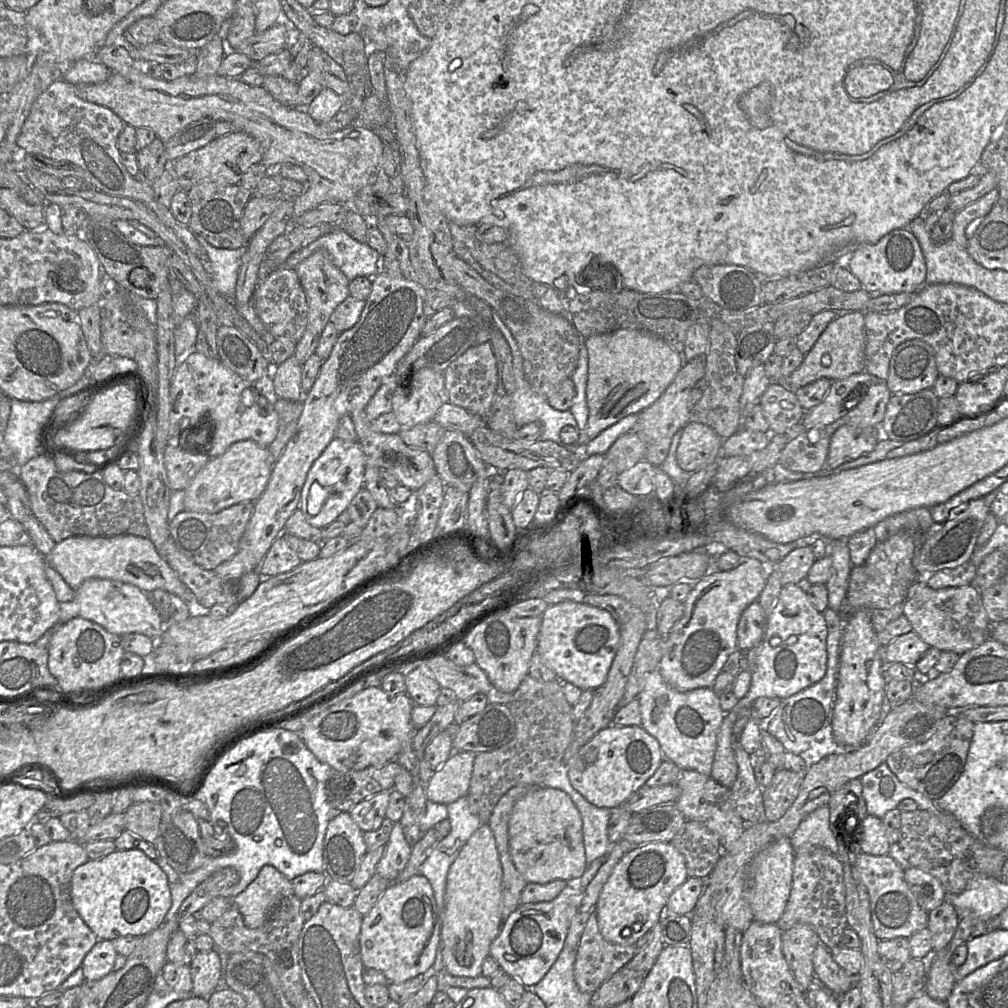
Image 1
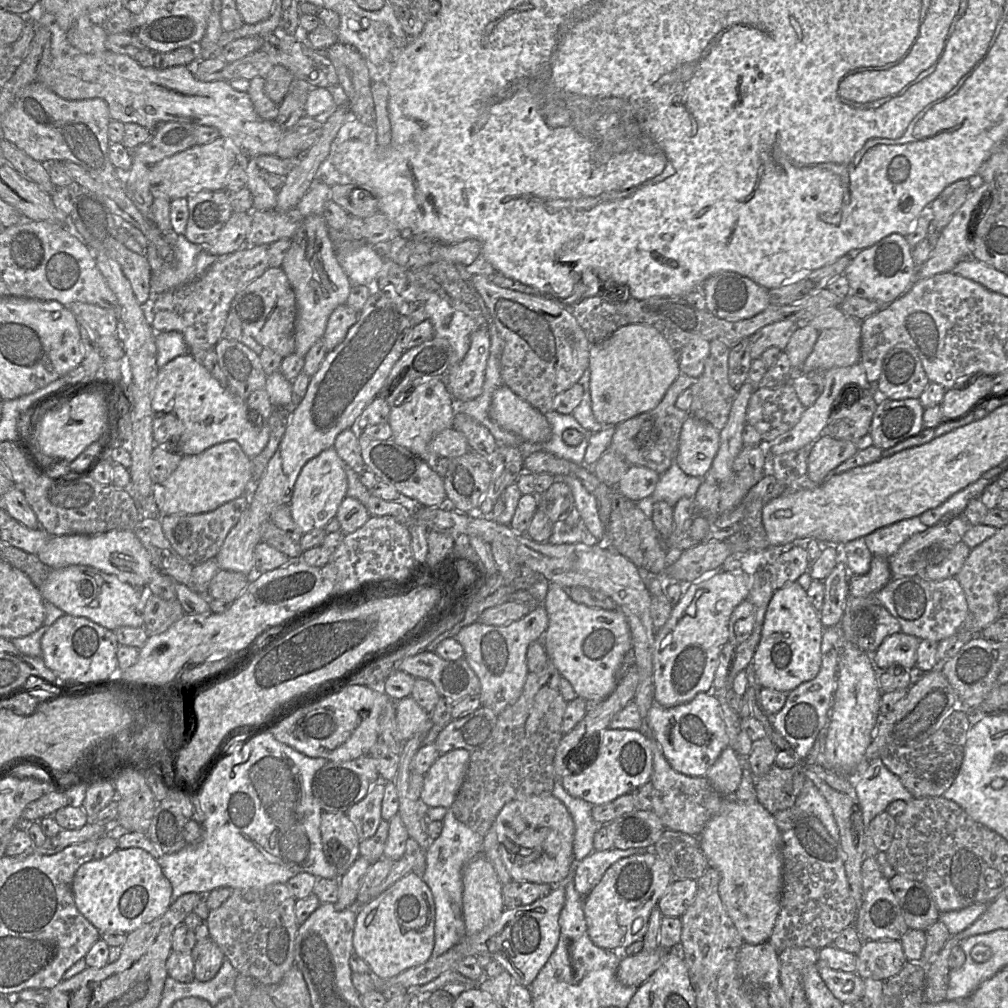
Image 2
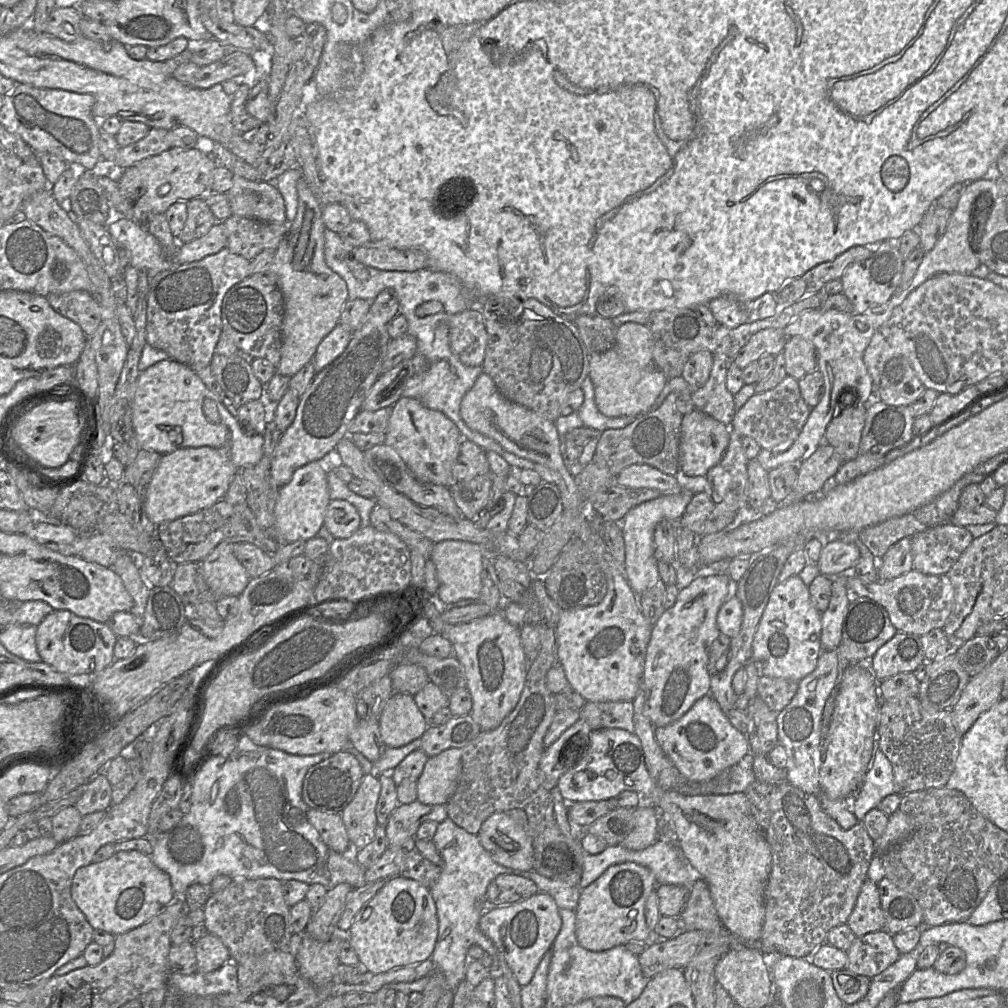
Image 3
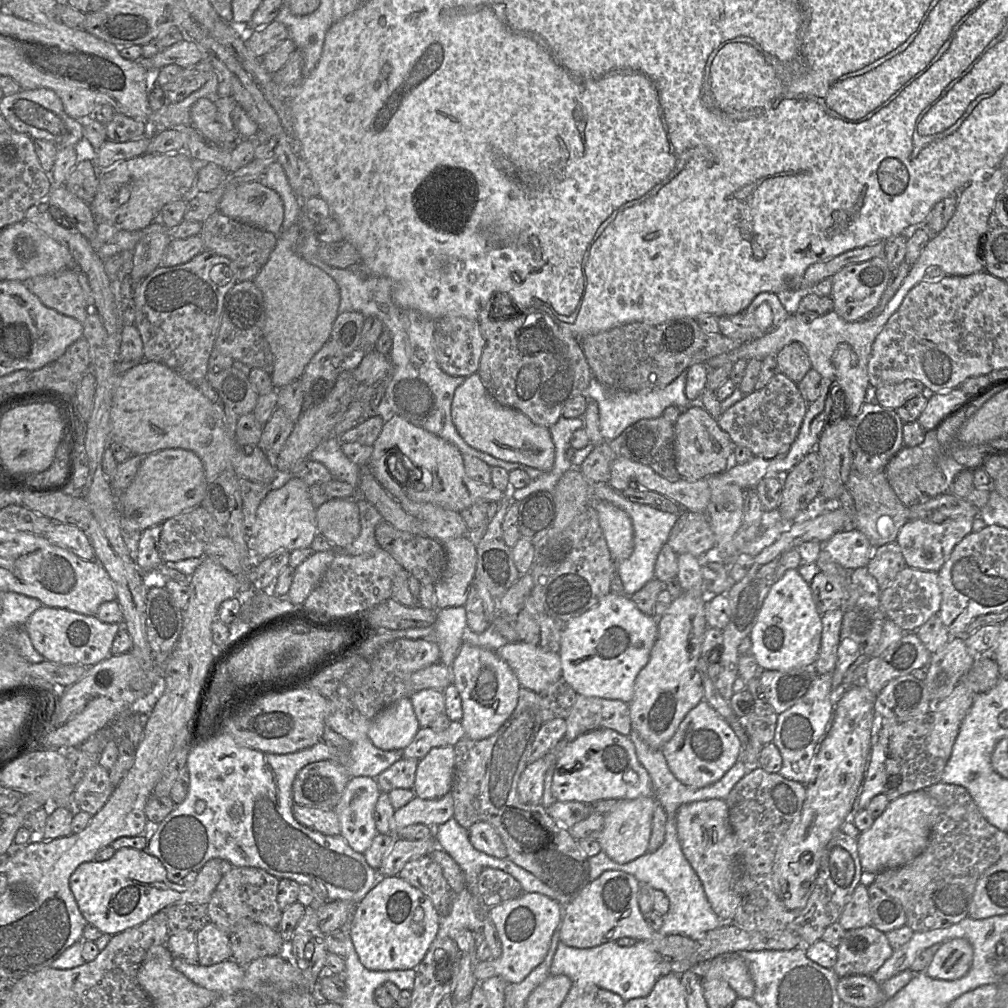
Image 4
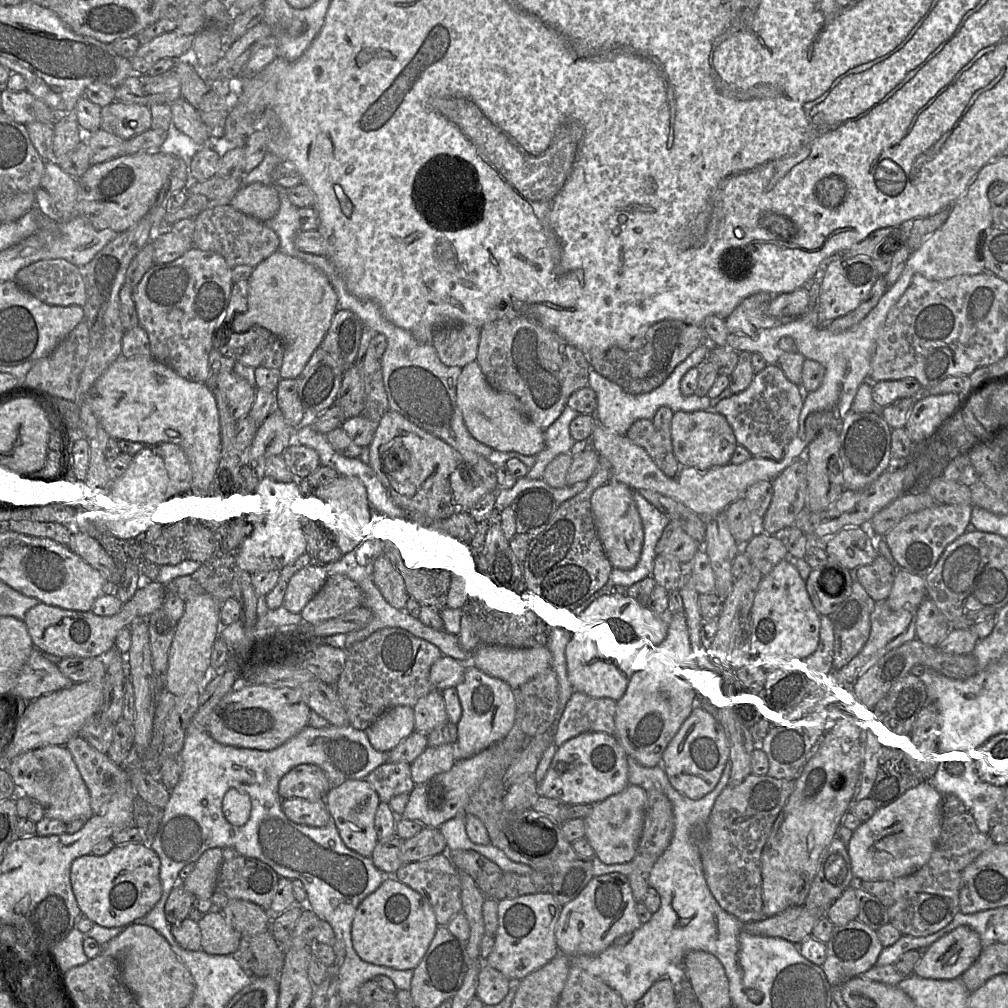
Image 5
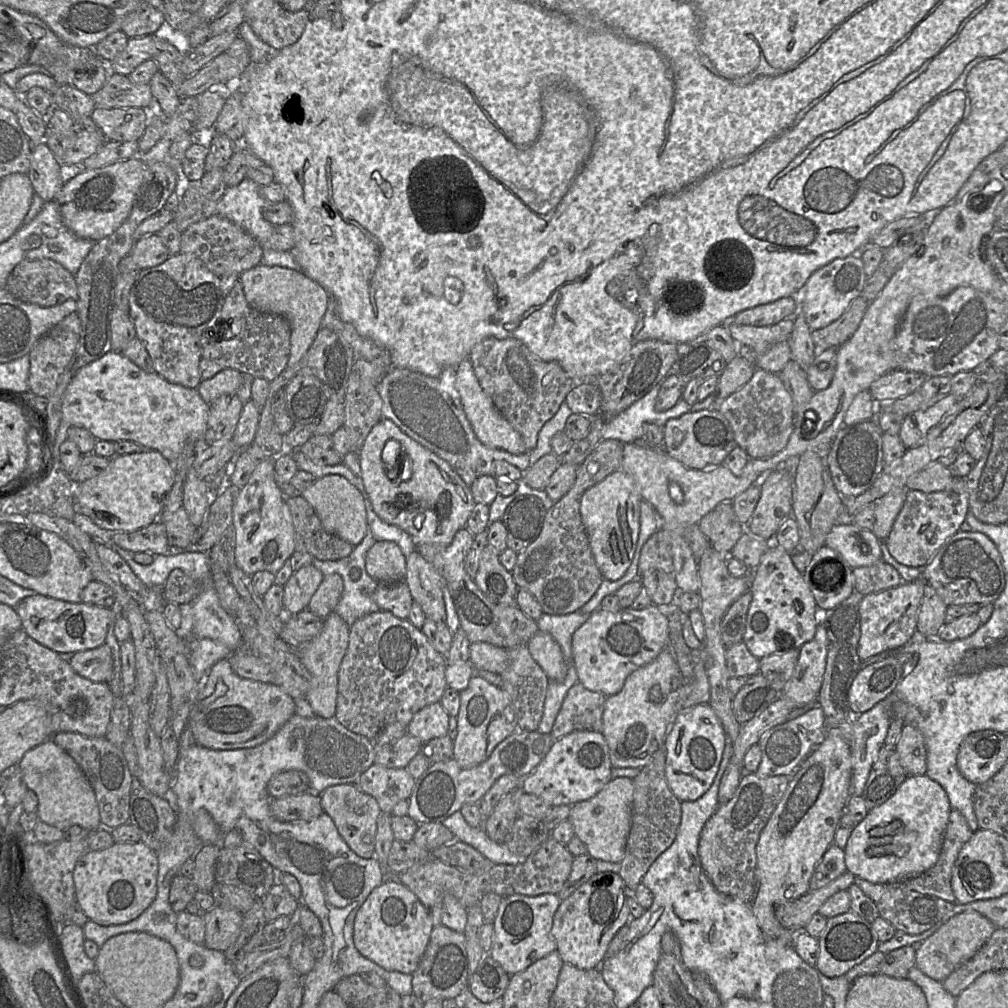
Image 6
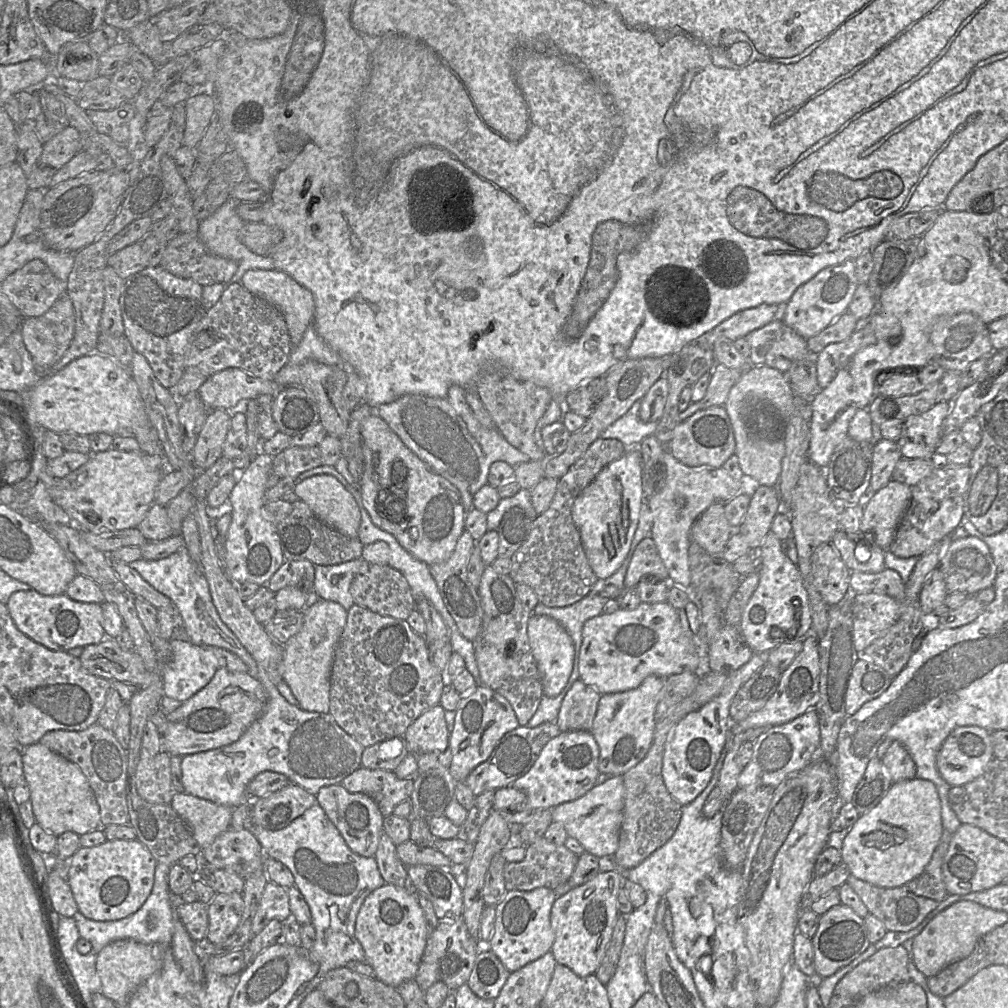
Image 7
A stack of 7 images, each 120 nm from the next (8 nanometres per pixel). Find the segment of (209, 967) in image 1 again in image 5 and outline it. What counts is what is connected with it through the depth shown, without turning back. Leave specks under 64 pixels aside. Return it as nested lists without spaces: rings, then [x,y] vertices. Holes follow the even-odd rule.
[[[212,909],[198,922],[201,932],[201,950],[210,955],[233,955],[241,935],[226,921],[221,910]]]

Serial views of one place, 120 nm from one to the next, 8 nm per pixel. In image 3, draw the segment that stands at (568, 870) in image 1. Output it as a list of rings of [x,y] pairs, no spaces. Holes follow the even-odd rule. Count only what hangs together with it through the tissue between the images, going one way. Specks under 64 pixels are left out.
[[[506,812],[491,814],[477,837],[496,863],[521,872],[533,869],[532,838]]]

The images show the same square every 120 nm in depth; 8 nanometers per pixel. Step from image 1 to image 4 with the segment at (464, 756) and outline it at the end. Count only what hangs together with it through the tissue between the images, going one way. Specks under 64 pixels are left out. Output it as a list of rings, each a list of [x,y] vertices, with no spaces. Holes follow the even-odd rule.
[[[452,745],[436,747],[419,760],[414,781],[415,795],[438,799],[452,789],[455,749]]]

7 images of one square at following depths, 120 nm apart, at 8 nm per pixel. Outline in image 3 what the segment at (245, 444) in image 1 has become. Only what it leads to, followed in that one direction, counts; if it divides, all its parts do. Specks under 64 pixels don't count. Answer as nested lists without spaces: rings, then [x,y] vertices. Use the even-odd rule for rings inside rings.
[[[230,445],[220,448],[183,448],[163,454],[144,488],[144,511],[149,520],[158,526],[209,508],[224,498],[238,471],[231,459]]]

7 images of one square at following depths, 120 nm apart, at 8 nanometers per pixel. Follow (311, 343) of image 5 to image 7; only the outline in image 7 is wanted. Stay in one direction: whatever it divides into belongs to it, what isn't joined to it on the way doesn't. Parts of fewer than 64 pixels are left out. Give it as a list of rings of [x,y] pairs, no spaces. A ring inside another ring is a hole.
[[[276,269],[249,270],[243,275],[241,284],[246,290],[270,303],[282,313],[288,328],[291,349],[292,346],[297,346],[307,328],[313,324],[315,302],[312,293],[288,274]]]

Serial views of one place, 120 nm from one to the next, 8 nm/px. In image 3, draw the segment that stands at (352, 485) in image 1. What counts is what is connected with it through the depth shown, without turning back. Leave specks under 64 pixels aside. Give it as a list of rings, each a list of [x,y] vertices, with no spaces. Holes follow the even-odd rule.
[[[322,460],[313,461],[297,469],[290,481],[278,490],[274,508],[276,541],[280,544],[315,538],[324,525],[326,509],[331,501],[327,474],[328,467]]]

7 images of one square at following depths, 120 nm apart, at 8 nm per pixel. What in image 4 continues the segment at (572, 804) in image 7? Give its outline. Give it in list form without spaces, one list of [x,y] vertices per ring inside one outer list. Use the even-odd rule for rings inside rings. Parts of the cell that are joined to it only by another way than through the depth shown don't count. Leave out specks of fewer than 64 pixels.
[[[654,796],[619,800],[612,810],[604,814],[603,828],[597,838],[601,850],[610,859],[620,864],[630,862],[647,853],[653,812],[657,804]]]

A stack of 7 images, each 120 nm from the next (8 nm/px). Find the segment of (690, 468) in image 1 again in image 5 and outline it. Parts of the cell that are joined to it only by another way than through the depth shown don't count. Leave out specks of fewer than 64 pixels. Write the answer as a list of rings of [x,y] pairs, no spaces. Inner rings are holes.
[[[715,408],[694,412],[676,412],[670,424],[673,454],[681,467],[705,471],[730,463],[737,447],[733,430],[726,418],[715,412]]]

